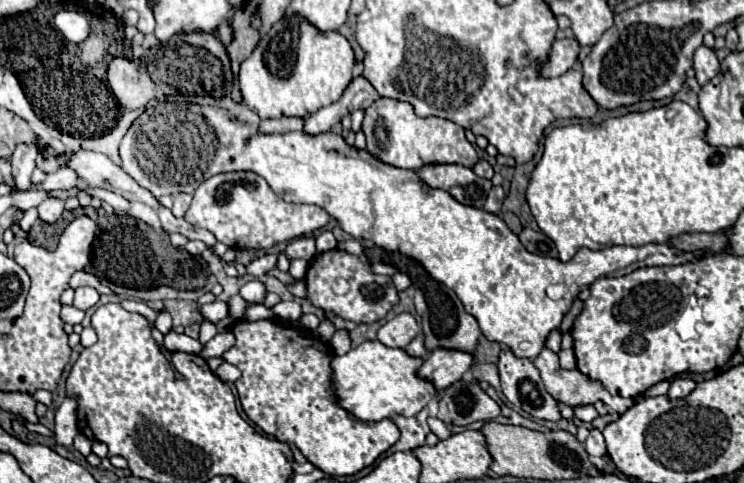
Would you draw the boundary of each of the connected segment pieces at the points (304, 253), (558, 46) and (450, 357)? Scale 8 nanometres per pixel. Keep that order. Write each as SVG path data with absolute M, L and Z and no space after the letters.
M301 236L301 238L295 238L287 244L285 248L287 256L289 258L305 258L305 260L311 260L317 252L315 248L315 238L313 236Z
M575 38L557 40L557 42L553 44L549 62L545 62L545 64L541 66L541 74L543 74L545 78L565 74L565 72L571 70L573 66L577 66L579 52L581 52L581 44L579 44Z
M437 348L431 356L425 358L423 366L419 368L419 376L429 378L435 382L437 390L451 386L451 382L459 380L473 364L473 354L465 350L447 350Z

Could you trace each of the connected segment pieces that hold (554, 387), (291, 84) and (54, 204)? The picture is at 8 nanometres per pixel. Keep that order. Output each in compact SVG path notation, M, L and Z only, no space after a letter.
M543 348L533 364L541 372L541 380L547 392L569 406L593 404L597 400L603 400L617 414L623 414L635 404L635 398L613 396L599 382L583 376L579 370L561 370L559 358L549 348Z
M297 14L283 16L259 40L249 58L241 62L239 88L243 102L261 120L279 116L307 118L343 94L351 80L353 64L353 48L337 30L321 32Z
M47 196L47 198L37 206L39 218L41 218L43 222L47 222L47 224L53 224L53 222L57 222L57 220L61 218L63 206L65 206L65 200L55 198L55 196Z

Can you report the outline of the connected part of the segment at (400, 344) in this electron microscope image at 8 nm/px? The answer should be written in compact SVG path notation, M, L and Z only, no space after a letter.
M403 312L379 328L377 340L381 340L385 346L391 346L391 348L405 348L411 342L411 338L415 338L415 334L419 332L421 332L421 326L413 318L413 314Z

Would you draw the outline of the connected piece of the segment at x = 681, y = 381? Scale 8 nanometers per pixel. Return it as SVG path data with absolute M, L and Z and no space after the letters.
M675 378L669 388L669 398L683 398L695 388L695 382L691 378Z

